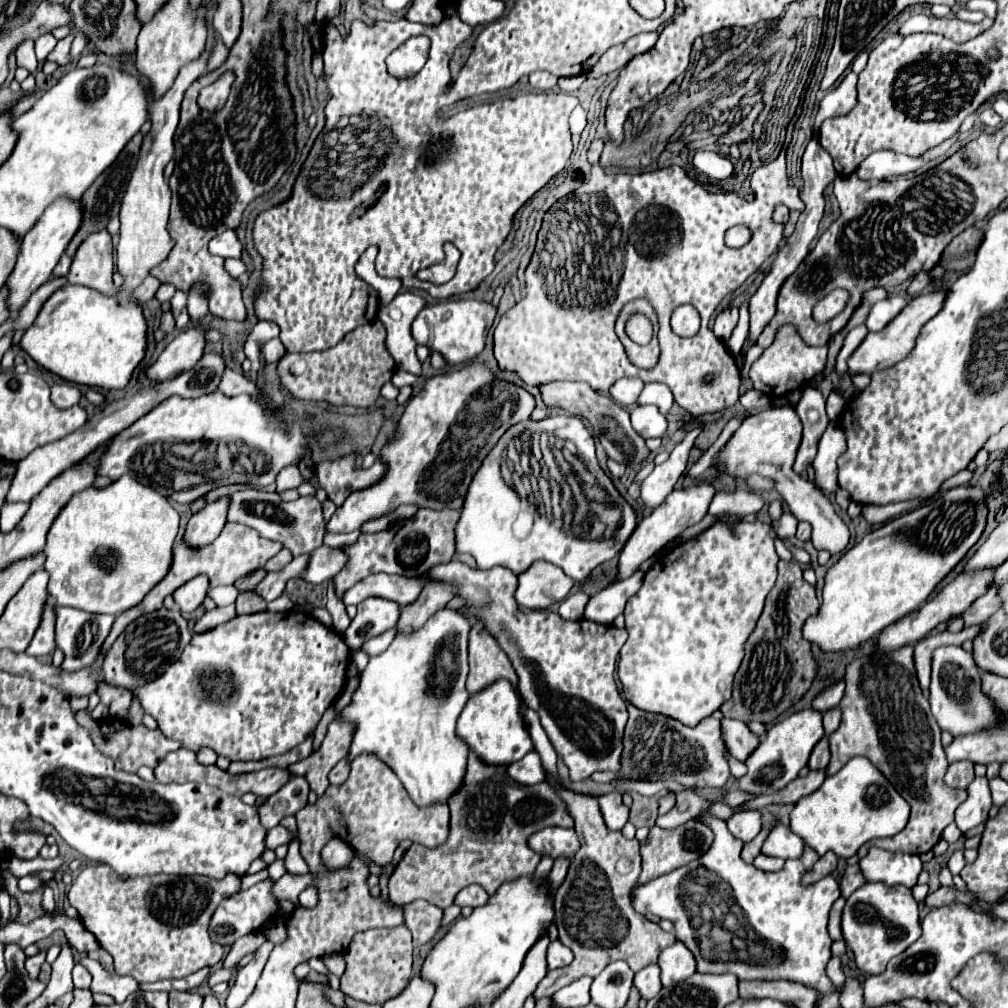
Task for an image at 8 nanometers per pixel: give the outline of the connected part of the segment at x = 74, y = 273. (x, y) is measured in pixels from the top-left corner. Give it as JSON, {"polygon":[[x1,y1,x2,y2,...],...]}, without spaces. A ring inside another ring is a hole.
{"polygon":[[107,229,89,235,77,249,71,271,67,275,69,283,93,287,101,293,117,293,119,287,113,285,113,249,111,235]]}

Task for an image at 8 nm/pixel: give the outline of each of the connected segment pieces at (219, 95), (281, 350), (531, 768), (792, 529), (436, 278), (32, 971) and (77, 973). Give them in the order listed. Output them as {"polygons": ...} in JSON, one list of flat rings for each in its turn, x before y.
{"polygons":[[[225,73,223,77,219,77,219,81,215,81,213,85,205,87,199,95,199,105,207,111,217,111,223,107,225,99,227,99,227,93,231,89,231,83,233,83,233,73]],[[271,339,271,341,267,341,265,347,263,347,263,355,265,355,265,361,267,361,267,363,279,361,279,359,285,355,285,347,281,345,279,339]],[[537,751,527,753,521,761,517,761,517,765,509,765,507,771,521,785,537,785,545,781,545,771,541,767,541,759]],[[784,513,779,520,772,522,772,526,779,538,783,539,795,536,798,523,791,513]],[[446,243,444,251,445,259,441,263,427,267,427,269,419,270,417,279,429,281,429,283,435,283,435,285,443,285,443,283,453,279,457,263,459,263,459,249,455,245,451,245,451,243]],[[43,951,37,953,37,955,33,955,33,957,27,957,25,967,27,967,27,973,29,973,31,979,37,979,37,975,39,975,39,967,41,967,43,961,45,961,45,953,43,953]],[[75,965,75,969,73,969,73,985,77,987,77,989,87,989,89,985,91,985,91,975,89,975,89,971,83,967,83,965]]]}

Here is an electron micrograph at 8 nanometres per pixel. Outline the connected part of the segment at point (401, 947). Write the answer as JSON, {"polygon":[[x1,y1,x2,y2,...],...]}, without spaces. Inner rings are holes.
{"polygon":[[391,927,391,929,367,929,353,937,349,949,345,951,347,971,341,977,343,993,353,999,383,1003,405,989,411,977,411,933,409,929]]}

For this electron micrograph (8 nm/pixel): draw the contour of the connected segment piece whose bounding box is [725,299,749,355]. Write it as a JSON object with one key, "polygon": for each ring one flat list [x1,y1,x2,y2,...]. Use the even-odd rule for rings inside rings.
{"polygon":[[745,299,741,303,741,307,739,307,739,321,737,321,737,325,735,325,729,341,725,341,725,347,729,349,729,353,733,353,733,355,739,353,739,349,741,349,747,333,749,333,749,299]]}

